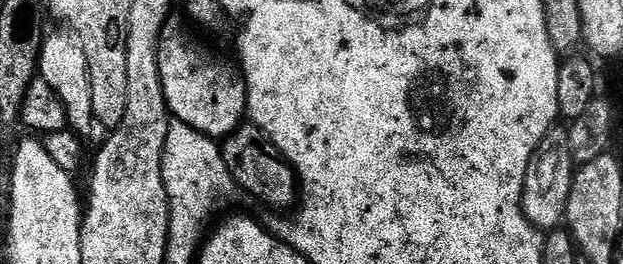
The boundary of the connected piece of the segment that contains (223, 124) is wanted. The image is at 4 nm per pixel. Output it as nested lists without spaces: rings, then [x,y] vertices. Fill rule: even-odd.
[[[167,29],[157,47],[160,84],[170,116],[210,139],[223,139],[235,132],[247,115],[248,95],[242,78],[234,79],[232,73],[219,63],[209,63],[209,55],[193,44],[189,35]]]

